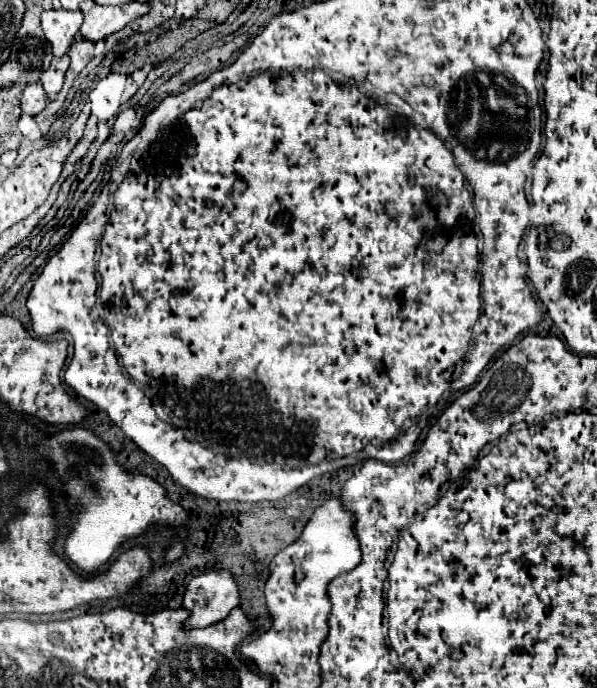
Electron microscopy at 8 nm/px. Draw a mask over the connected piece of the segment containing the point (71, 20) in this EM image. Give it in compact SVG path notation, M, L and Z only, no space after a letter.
M65 8L47 10L41 14L41 28L45 38L53 46L53 54L65 56L69 44L75 40L79 28L83 24L83 12L69 12Z

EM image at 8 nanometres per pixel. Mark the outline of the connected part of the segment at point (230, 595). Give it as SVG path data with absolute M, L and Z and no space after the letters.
M209 570L193 578L185 590L183 608L191 612L185 626L209 626L223 620L241 602L239 586L229 570Z

